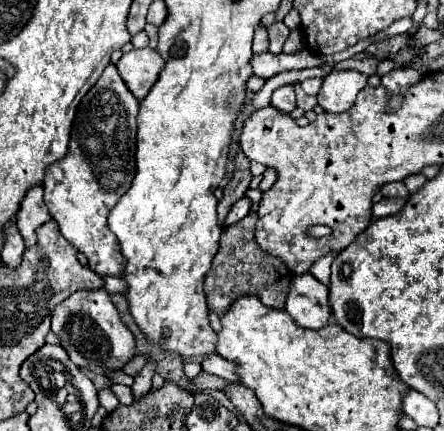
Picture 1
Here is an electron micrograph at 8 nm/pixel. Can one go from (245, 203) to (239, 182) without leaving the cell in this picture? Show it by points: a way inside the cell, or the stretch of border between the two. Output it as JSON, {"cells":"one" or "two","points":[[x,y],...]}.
{"cells":"two","points":[[224,227],[226,215],[229,213],[231,206],[235,202],[237,202],[237,200],[240,200],[241,198],[243,198],[243,196],[245,196]]}

